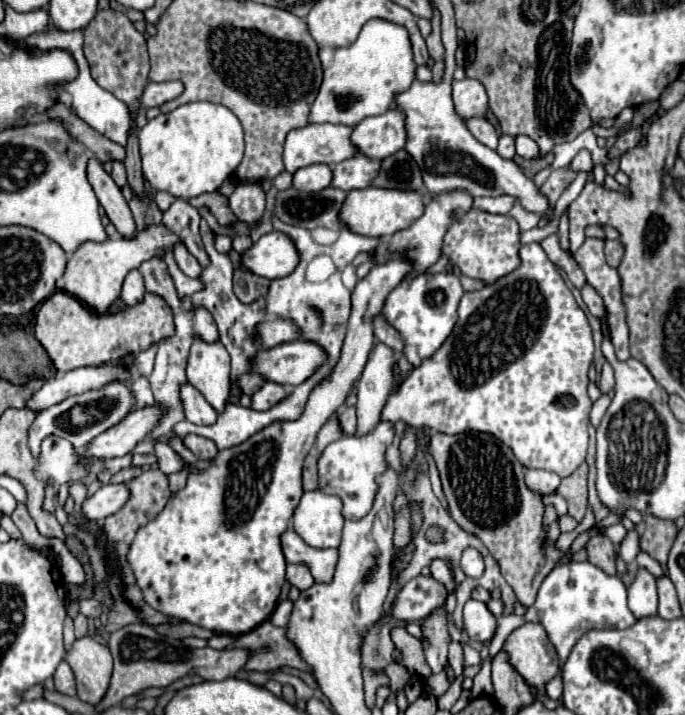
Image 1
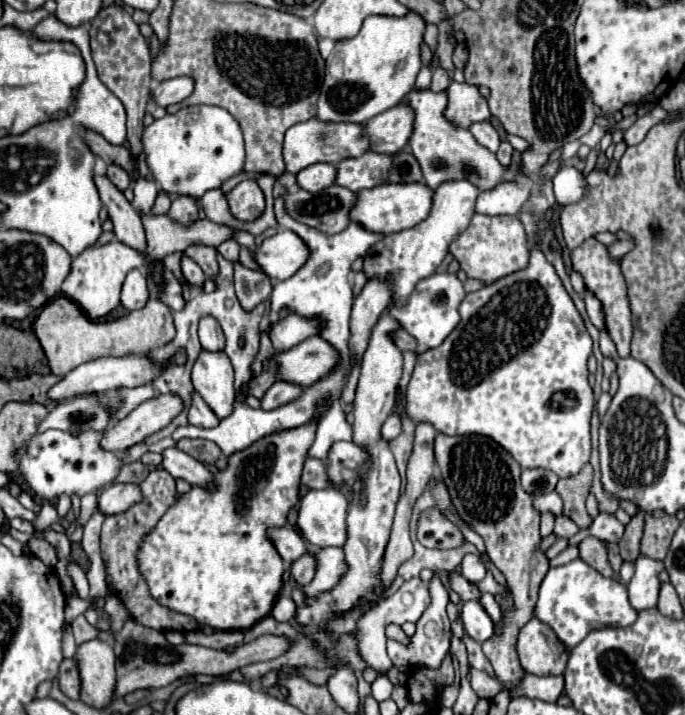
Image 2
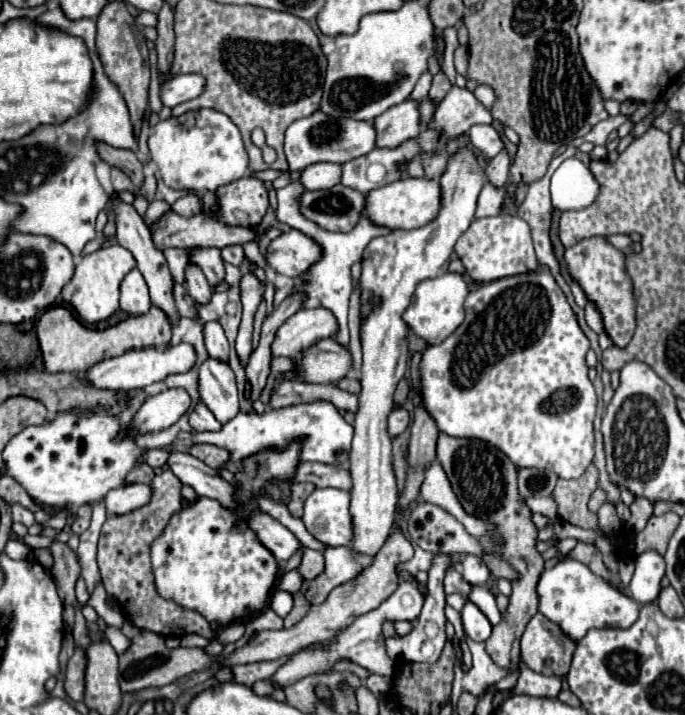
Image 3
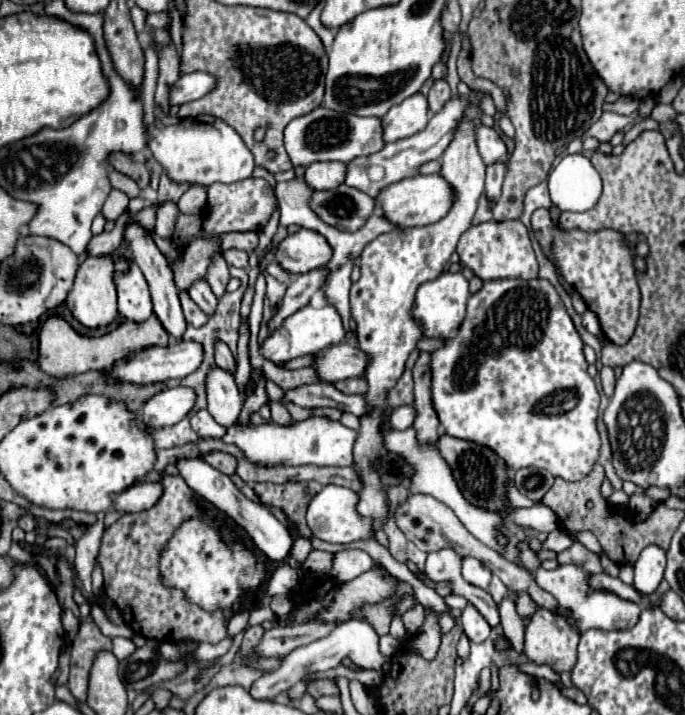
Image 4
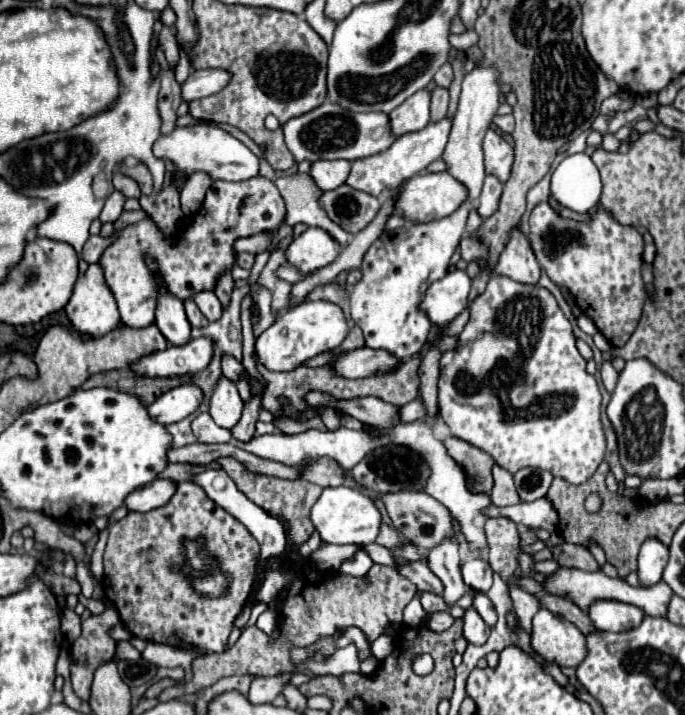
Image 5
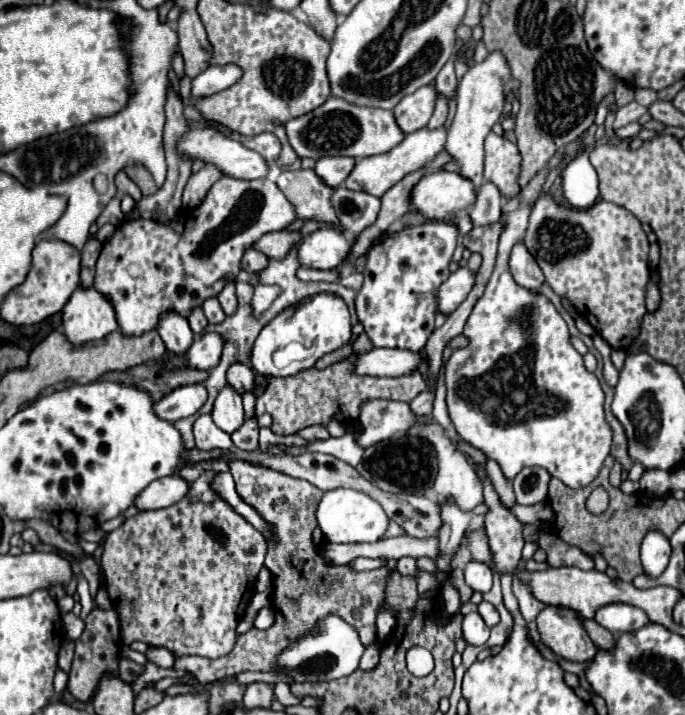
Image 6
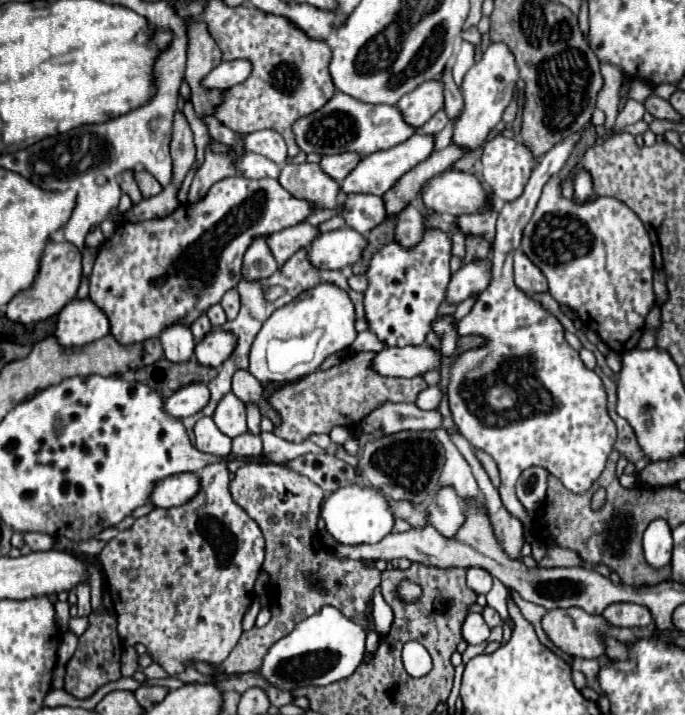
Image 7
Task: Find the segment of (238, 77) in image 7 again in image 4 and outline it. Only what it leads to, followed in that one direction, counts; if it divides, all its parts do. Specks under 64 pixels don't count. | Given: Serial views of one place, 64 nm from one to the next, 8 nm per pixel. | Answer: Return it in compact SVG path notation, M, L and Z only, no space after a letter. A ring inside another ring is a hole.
M192 72L180 76L180 80L172 86L170 100L172 104L186 104L198 100L216 88L216 76L208 72Z

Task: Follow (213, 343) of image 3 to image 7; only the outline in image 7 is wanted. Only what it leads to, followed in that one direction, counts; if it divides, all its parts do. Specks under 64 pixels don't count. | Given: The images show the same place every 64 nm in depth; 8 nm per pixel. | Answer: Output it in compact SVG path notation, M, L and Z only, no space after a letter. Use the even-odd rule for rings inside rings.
M238 370L232 380L232 392L248 406L258 404L262 400L262 386L248 370Z

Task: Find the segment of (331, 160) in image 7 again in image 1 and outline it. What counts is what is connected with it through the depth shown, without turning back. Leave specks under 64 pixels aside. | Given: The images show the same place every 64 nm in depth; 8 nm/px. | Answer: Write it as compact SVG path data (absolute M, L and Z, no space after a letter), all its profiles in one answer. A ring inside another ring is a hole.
M312 164L300 168L294 174L294 188L300 188L304 192L320 192L320 188L326 188L330 182L332 182L332 170L328 164Z

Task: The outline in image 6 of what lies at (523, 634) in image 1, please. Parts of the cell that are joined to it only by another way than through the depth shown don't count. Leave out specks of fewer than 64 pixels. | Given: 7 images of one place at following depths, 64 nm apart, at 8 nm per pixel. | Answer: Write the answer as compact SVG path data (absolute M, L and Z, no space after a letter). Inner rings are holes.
M544 608L538 614L538 630L542 642L558 656L574 662L592 660L598 652L596 644L584 630L584 620L570 608Z

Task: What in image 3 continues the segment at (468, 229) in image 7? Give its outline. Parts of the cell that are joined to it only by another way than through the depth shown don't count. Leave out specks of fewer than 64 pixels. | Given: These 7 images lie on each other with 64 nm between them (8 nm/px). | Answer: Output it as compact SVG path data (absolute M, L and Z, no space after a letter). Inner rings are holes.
M500 152L496 158L492 158L488 162L488 168L486 168L486 180L494 186L494 188L502 188L506 184L506 178L508 178L508 166L510 166L510 158L508 158L508 152Z

